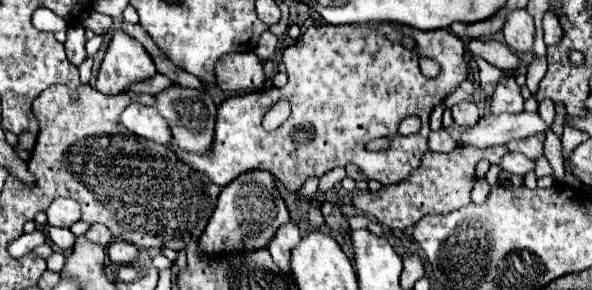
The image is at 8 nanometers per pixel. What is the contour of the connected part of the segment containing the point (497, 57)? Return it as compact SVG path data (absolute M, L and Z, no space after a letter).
M471 39L469 49L473 51L473 55L483 57L487 63L491 63L503 71L515 71L521 63L521 59L515 51L511 51L505 43L499 43L493 39Z

